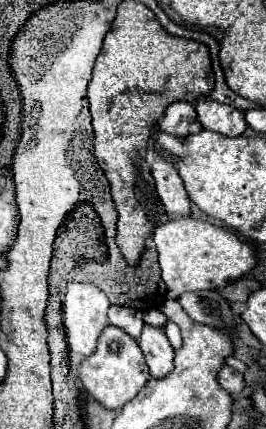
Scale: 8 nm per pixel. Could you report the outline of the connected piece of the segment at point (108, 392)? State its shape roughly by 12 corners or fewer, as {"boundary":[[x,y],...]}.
{"boundary":[[110,325],[78,379],[118,411],[148,383],[138,343]]}

